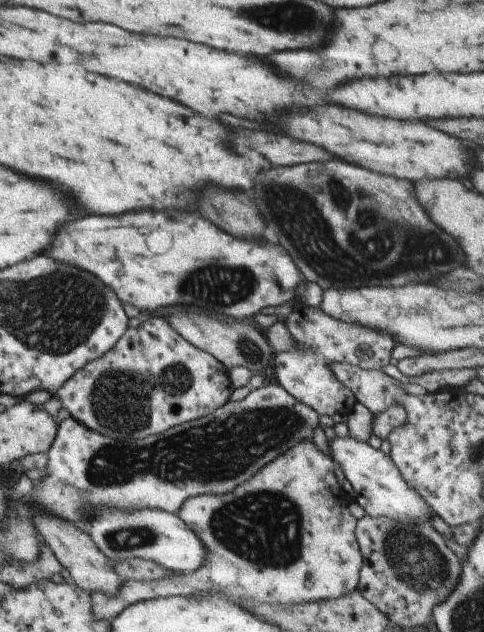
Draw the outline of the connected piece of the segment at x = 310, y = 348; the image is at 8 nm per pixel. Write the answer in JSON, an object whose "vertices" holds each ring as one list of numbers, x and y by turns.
{"vertices":[[301,301,295,303,284,324,293,338,295,350,275,353,272,360,275,380,295,400,309,406,318,415,331,416,335,412,347,415,356,402,352,392,333,376,327,366,348,364,381,371,381,368,388,364,391,350,397,344,385,332,375,332,357,322,343,322,331,318,318,306,305,306]]}

